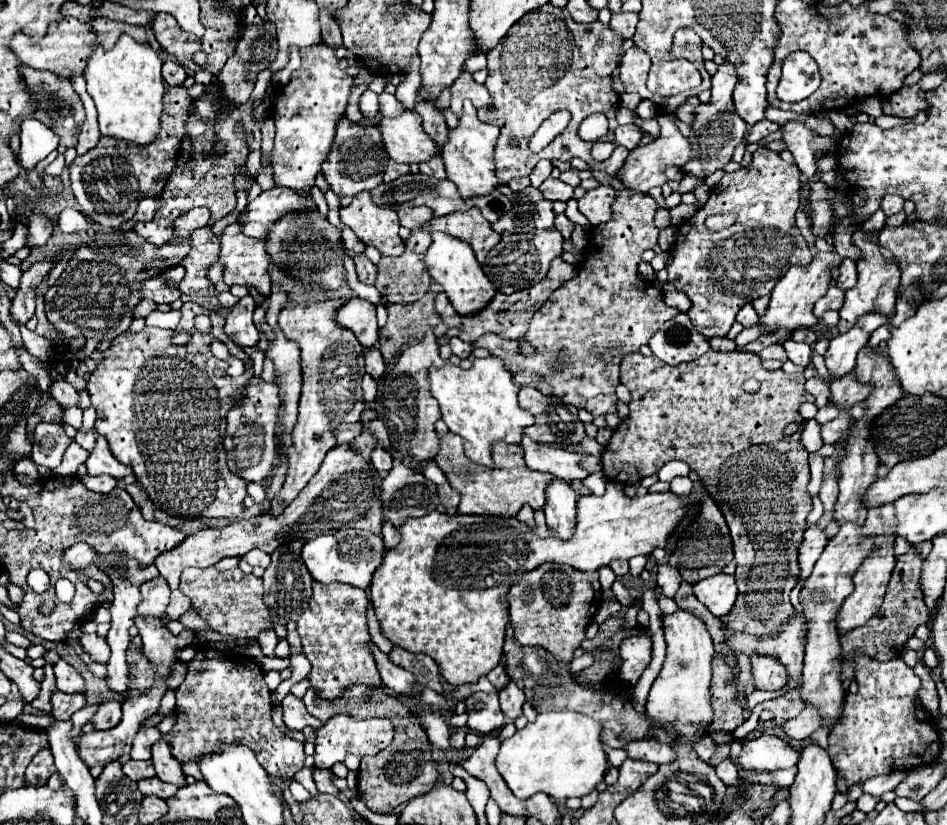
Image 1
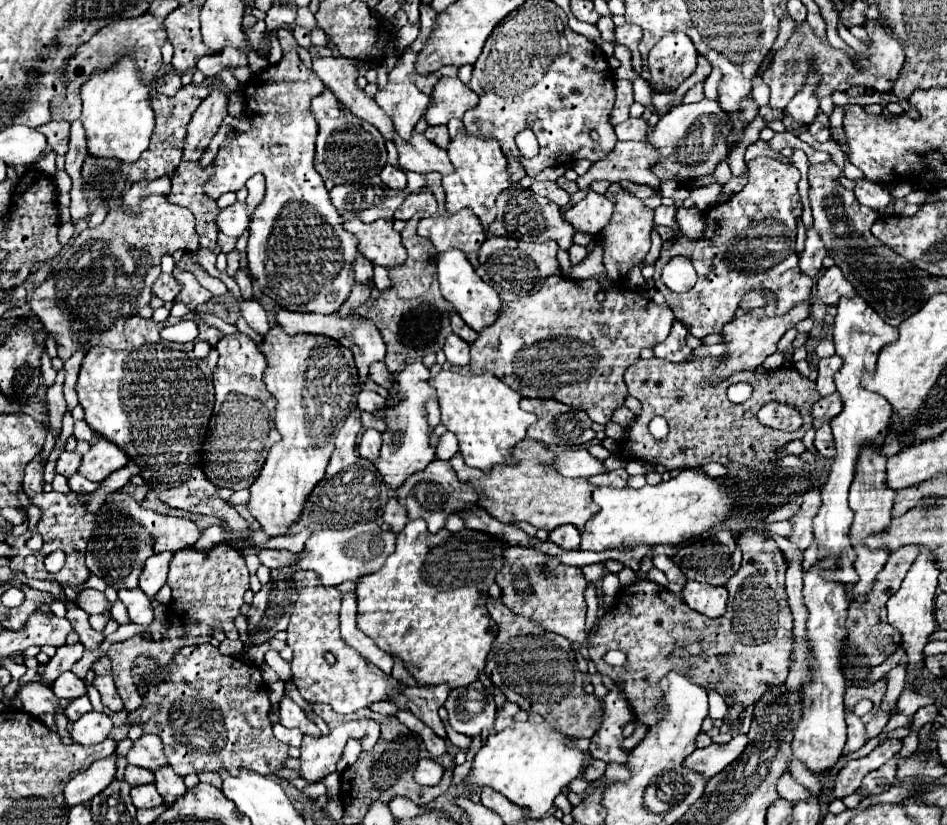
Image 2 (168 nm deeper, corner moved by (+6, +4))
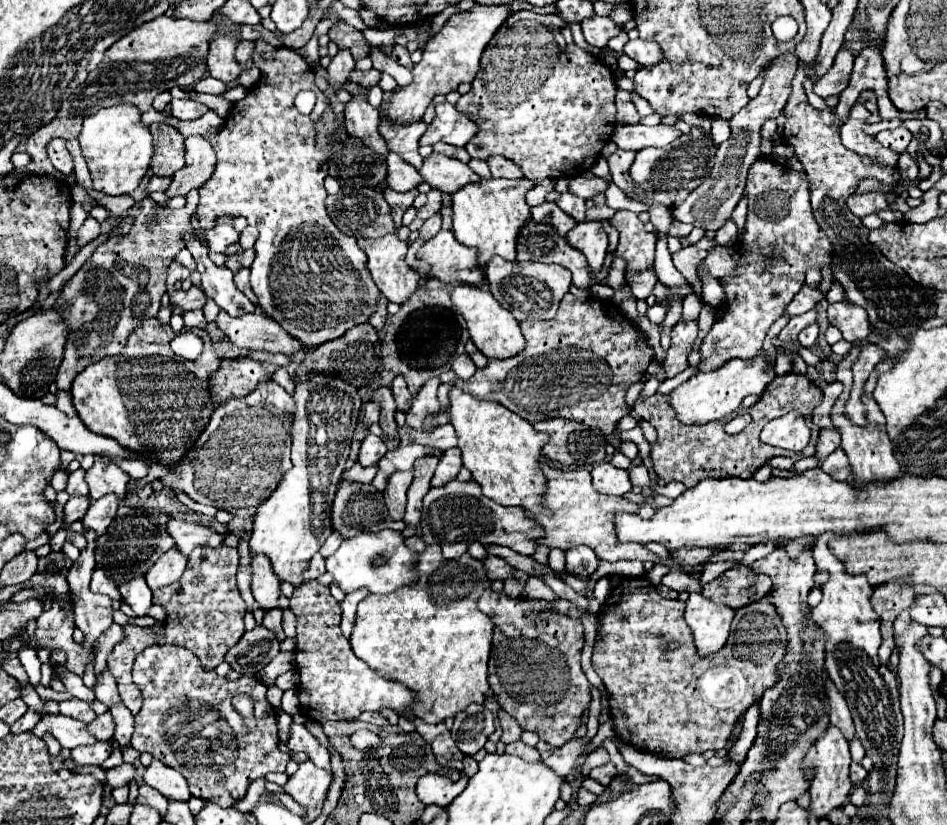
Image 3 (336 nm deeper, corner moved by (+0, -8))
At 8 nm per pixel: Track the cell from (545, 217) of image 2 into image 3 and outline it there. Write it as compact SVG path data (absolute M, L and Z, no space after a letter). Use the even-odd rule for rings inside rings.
M530 218L520 228L516 242L516 260L560 264L572 272L572 284L576 288L590 288L590 284L594 284L588 274L586 256L570 246L550 222L534 222Z

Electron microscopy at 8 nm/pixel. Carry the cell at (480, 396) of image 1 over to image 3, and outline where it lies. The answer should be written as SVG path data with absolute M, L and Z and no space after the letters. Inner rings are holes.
M456 386L450 388L448 398L450 424L458 436L464 468L472 472L482 492L502 506L524 506L530 512L544 512L540 500L546 490L546 478L538 468L538 460L542 446L548 442L548 434L536 432L528 420L510 412L506 406L460 392Z

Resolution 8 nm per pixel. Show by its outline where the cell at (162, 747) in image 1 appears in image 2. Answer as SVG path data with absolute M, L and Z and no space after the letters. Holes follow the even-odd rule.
M170 766L156 772L156 788L158 788L160 796L164 798L166 806L170 806L170 802L174 802L176 798L182 798L186 794L184 780L178 774L174 774L174 770Z

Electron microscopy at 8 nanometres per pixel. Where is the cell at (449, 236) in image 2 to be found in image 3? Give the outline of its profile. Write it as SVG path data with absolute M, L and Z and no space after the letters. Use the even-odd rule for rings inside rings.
M440 230L418 250L418 256L430 264L432 276L446 284L484 284L484 272L478 266L478 250L460 244L452 230Z

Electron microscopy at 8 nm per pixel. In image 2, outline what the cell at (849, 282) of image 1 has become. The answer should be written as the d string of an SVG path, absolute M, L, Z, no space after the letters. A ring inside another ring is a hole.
M832 266L830 270L826 270L820 276L820 280L816 284L816 290L818 290L818 298L828 306L838 306L840 298L844 298L844 296L852 298L856 294L852 284L842 276L838 266Z

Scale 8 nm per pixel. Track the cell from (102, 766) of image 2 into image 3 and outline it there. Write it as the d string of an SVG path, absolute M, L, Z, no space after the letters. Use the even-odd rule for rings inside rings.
M120 764L116 768L112 768L108 772L108 786L110 790L114 788L120 788L120 786L126 786L130 780L134 780L134 766L132 764Z

